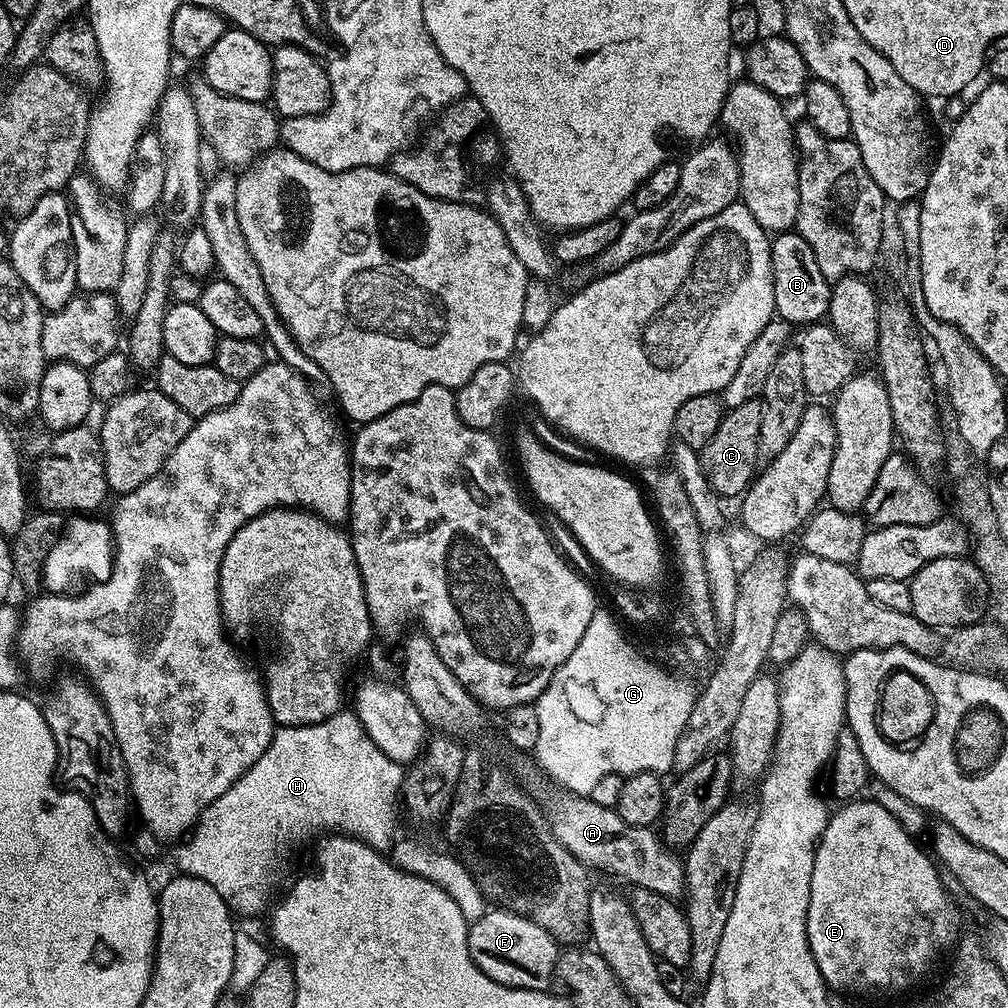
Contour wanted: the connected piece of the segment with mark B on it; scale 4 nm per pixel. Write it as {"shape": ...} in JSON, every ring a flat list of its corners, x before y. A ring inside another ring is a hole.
{"shape":[[795,230,782,232,771,237,772,285,776,316,793,326,807,326,823,321,828,314,828,303,832,289,830,281,822,274,810,242]]}

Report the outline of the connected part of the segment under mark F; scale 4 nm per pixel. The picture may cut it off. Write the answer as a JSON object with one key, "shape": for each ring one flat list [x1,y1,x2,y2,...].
{"shape":[[499,906,486,910,482,918,469,923,468,945,476,965,487,976,494,978,494,982,505,984,507,988,525,988,535,992,553,987,561,949,557,940,542,930,542,926,530,922,530,918]]}

